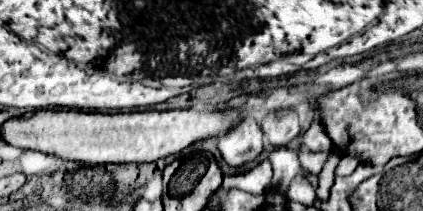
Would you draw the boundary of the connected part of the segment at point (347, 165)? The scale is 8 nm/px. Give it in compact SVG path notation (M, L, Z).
M340 158L340 162L338 162L338 166L336 166L336 176L348 176L348 174L352 174L354 172L354 168L358 166L358 162L354 162L352 158Z

